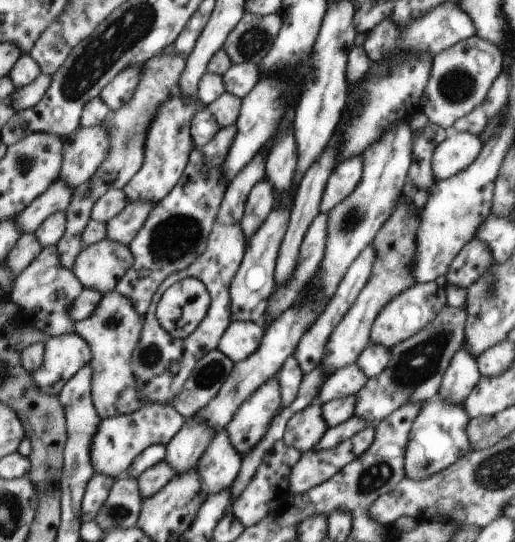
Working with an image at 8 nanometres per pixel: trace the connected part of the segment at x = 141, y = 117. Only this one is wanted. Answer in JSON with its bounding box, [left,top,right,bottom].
[56,53,187,270]

